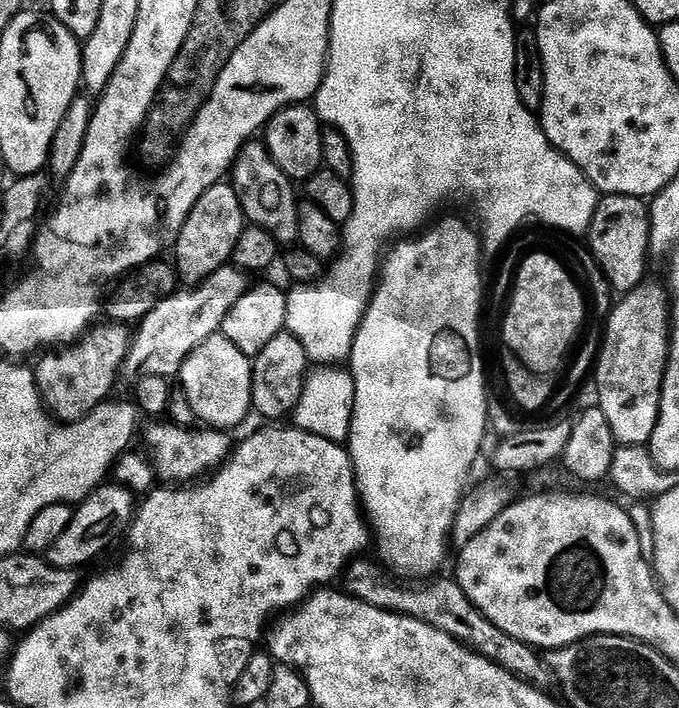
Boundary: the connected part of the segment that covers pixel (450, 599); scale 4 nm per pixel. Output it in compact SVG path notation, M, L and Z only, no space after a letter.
M360 558L355 561L347 569L348 576L347 591L353 596L357 596L362 602L366 602L370 606L378 606L385 608L387 612L398 612L402 616L413 616L419 620L425 620L430 626L434 626L438 630L442 630L446 634L450 634L455 640L459 640L461 644L472 649L472 651L482 654L486 658L490 658L492 662L498 666L502 666L506 670L510 670L518 678L522 678L527 684L534 684L537 688L545 690L551 689L554 684L554 677L549 670L545 657L541 655L537 649L530 644L523 644L518 638L514 638L510 634L506 634L502 630L498 630L498 626L494 626L494 622L490 622L486 618L486 614L482 614L482 610L478 610L478 606L474 606L474 602L470 602L470 598L466 598L466 594L462 590L462 586L456 583L455 579L440 580L441 578L432 578L427 582L416 582L413 588L402 588L395 579L388 580L385 569L379 563L371 564L370 561L364 560L368 558Z

